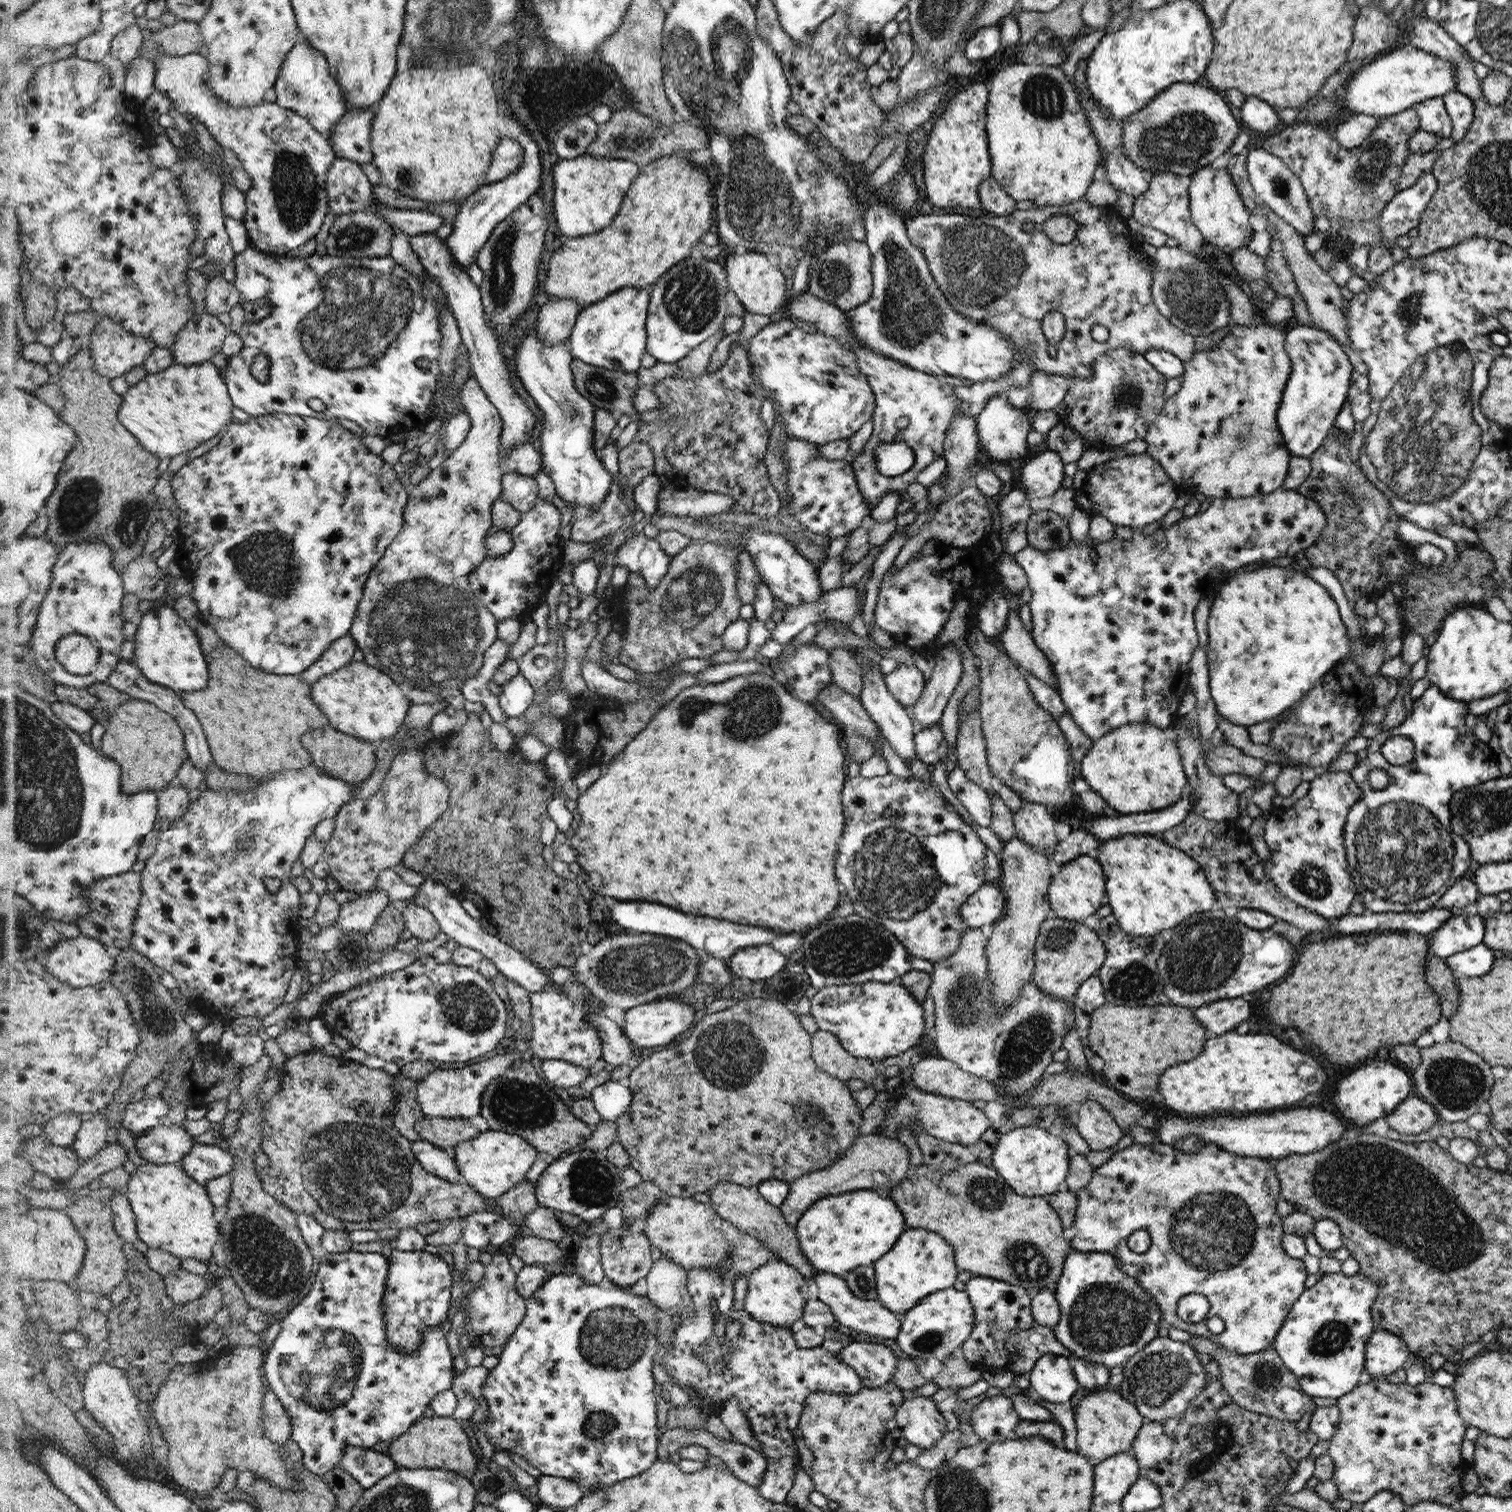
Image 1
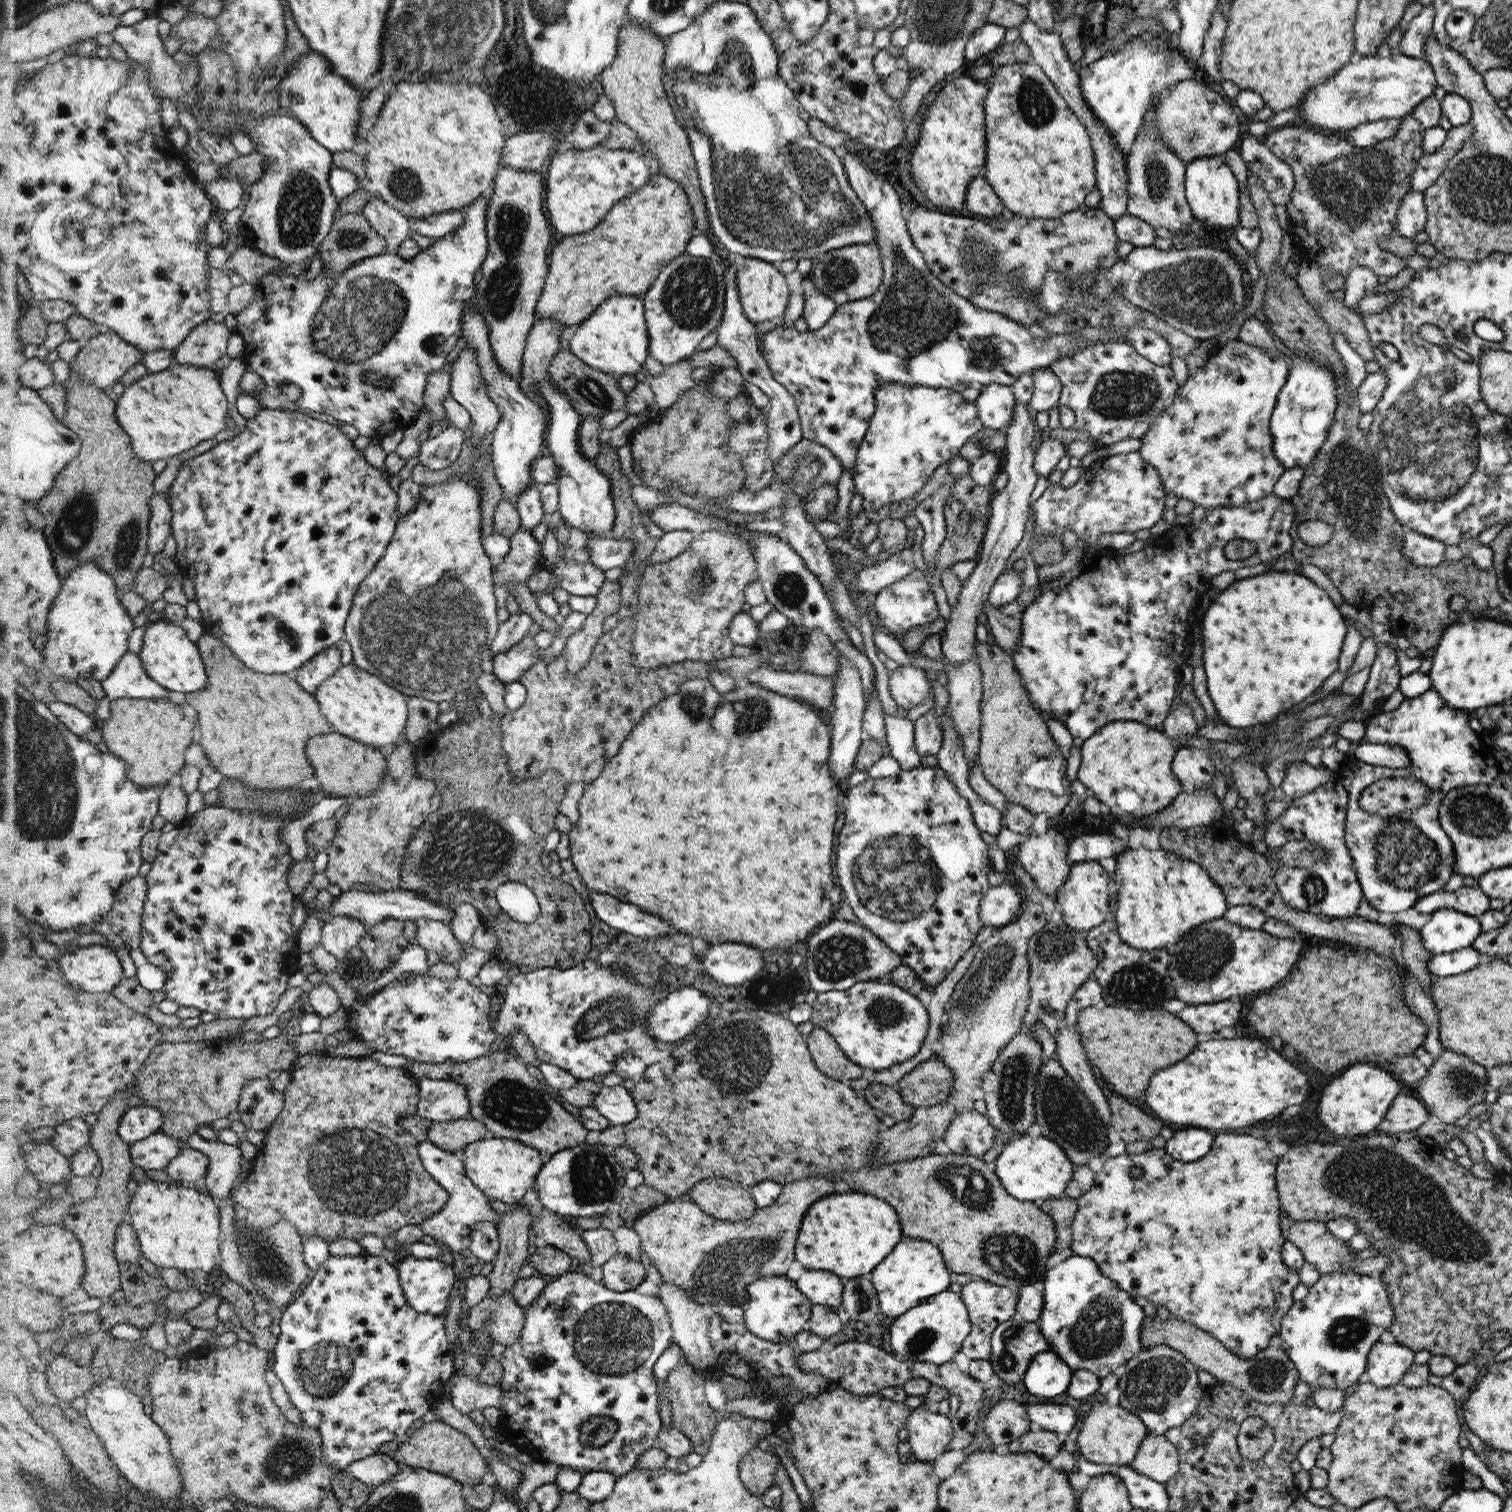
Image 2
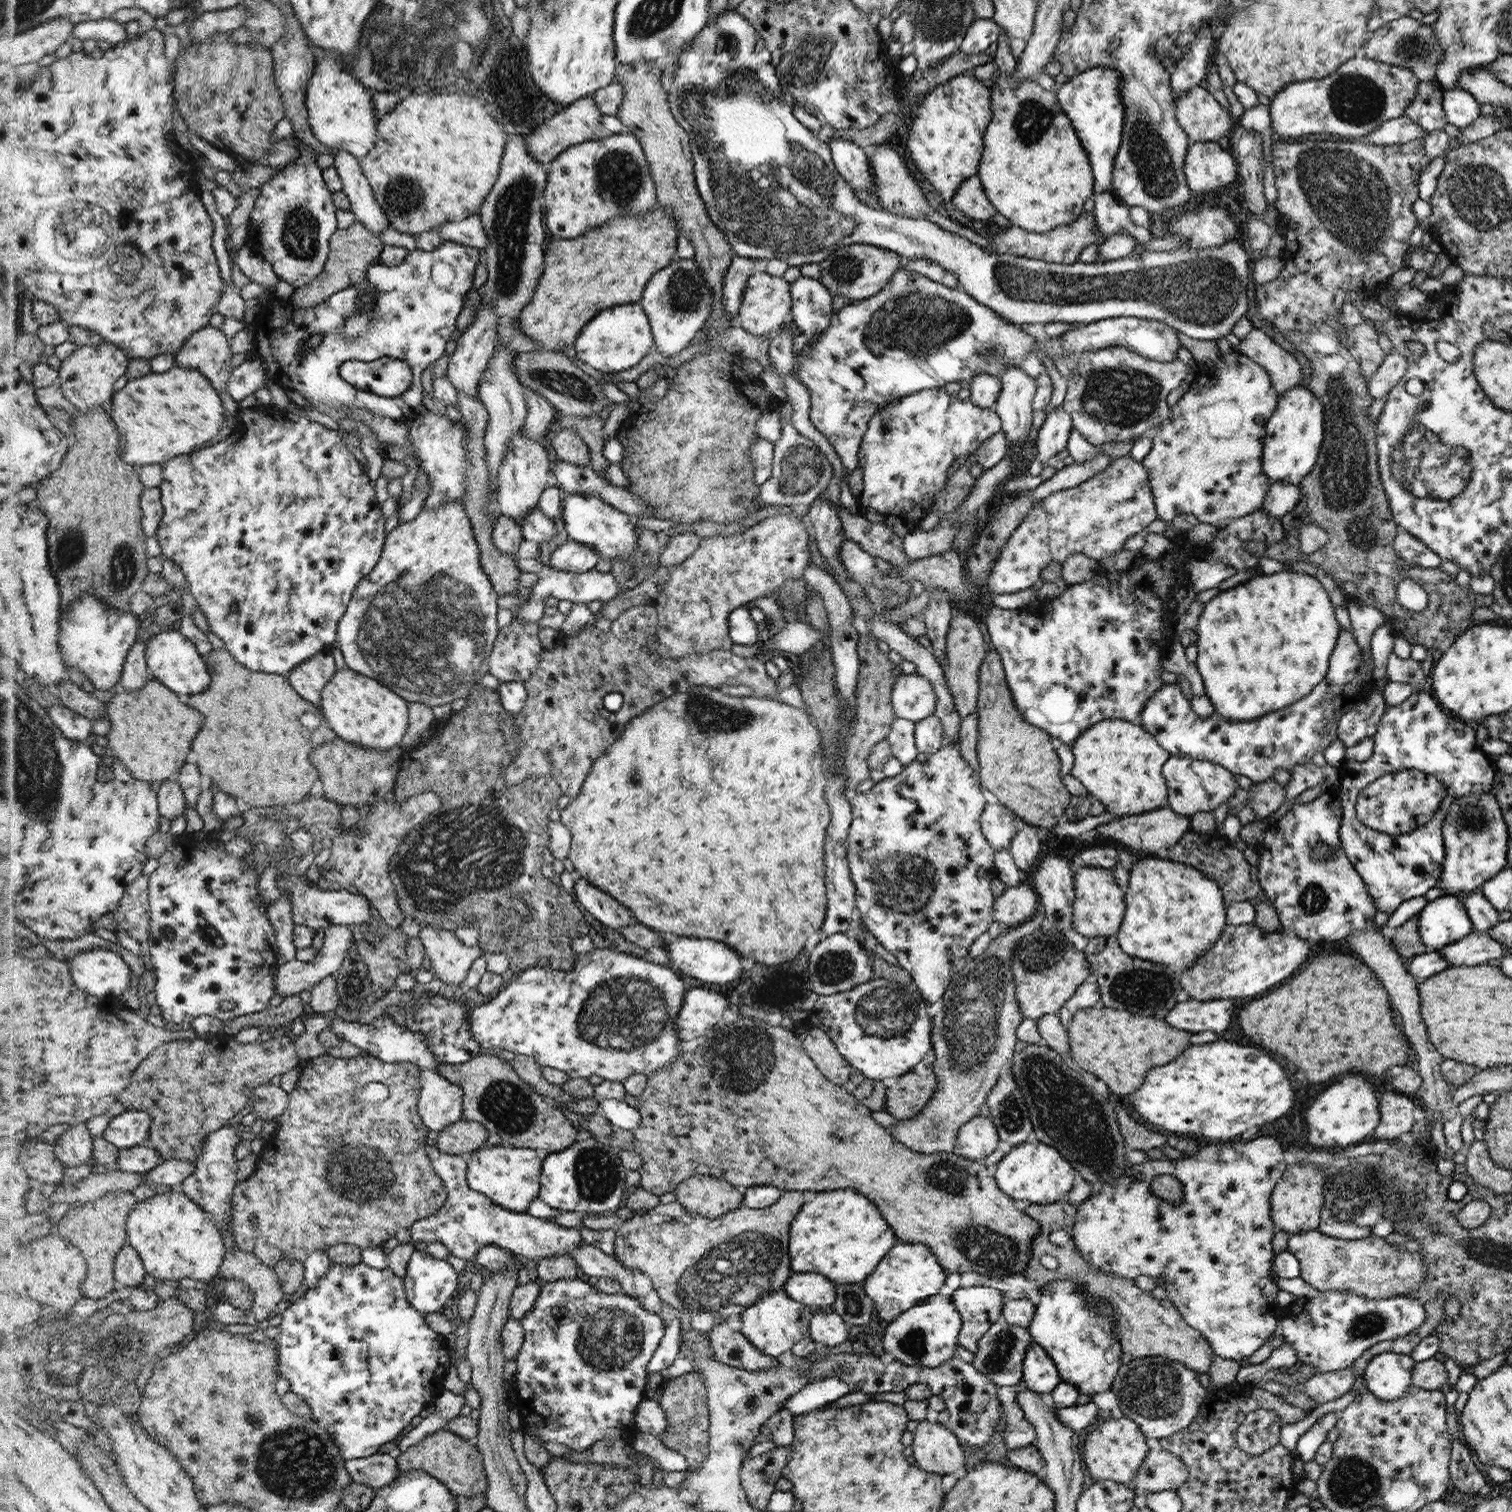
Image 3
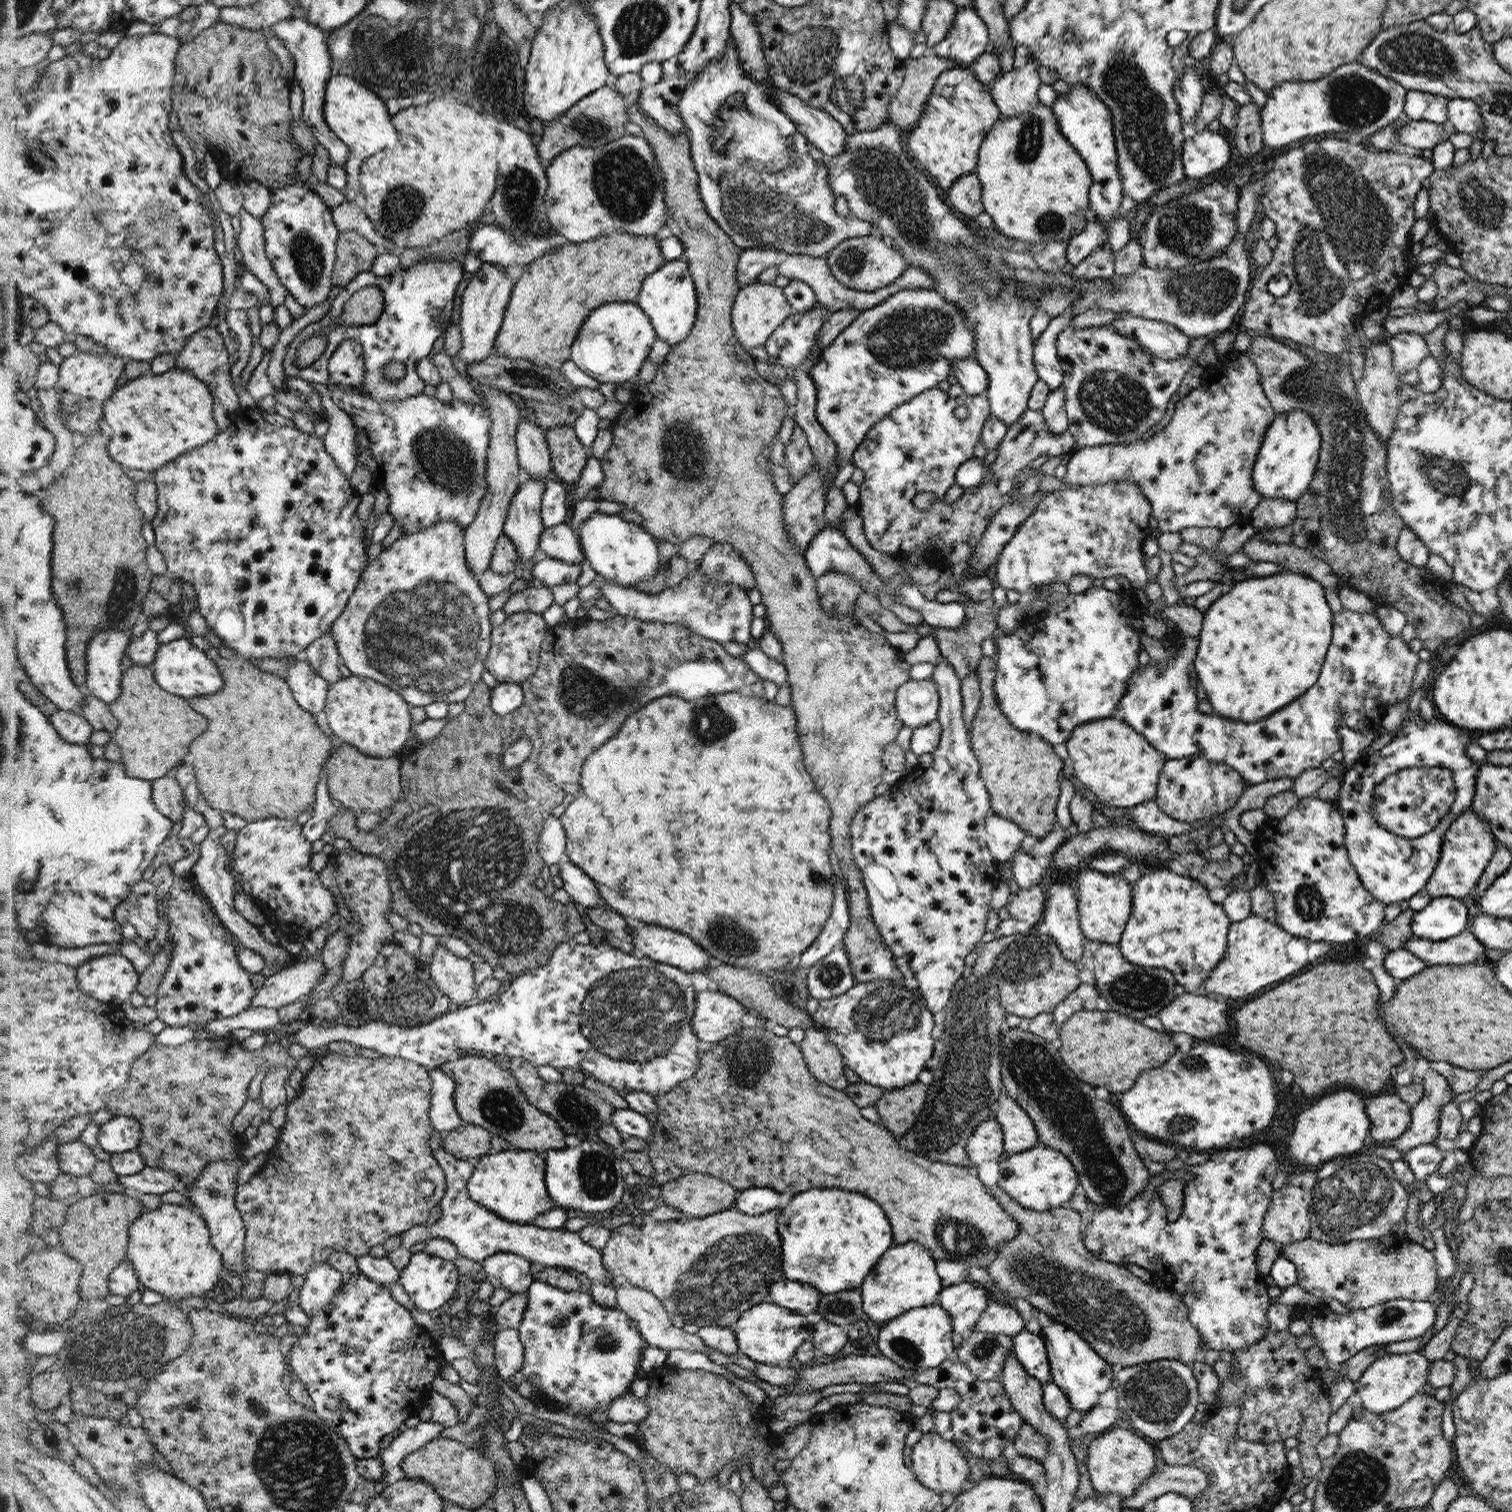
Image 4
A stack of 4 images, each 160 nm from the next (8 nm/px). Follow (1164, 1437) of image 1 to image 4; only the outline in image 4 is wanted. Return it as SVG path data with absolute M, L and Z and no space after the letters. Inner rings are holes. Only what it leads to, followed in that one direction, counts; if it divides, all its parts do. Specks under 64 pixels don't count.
M1167 1464L1159 1466L1156 1474L1147 1478L1134 1496L1125 1498L1122 1506L1142 1509L1151 1499L1162 1496L1165 1492L1177 1492L1189 1498L1200 1498L1209 1487L1209 1478L1204 1471L1194 1466Z

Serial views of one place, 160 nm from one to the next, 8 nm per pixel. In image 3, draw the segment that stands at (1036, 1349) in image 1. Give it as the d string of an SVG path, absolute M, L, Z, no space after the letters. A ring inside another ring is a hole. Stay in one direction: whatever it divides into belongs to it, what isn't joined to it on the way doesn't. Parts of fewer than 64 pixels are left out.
M1002 1316L996 1321L977 1342L977 1351L974 1353L974 1360L971 1362L976 1370L986 1374L994 1383L1000 1386L1017 1385L1024 1377L1024 1360L1026 1349L1034 1341L1029 1329L1022 1326L1014 1326Z

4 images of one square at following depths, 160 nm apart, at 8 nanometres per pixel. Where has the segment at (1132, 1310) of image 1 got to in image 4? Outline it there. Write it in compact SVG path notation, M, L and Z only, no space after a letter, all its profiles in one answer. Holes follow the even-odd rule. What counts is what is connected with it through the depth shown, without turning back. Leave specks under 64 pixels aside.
M1051 1318L1050 1325L1042 1328L1046 1346L1049 1346L1049 1361L1052 1363L1052 1383L1062 1389L1068 1397L1071 1407L1080 1412L1089 1412L1098 1405L1100 1395L1111 1387L1112 1364L1105 1361L1101 1355L1086 1342L1078 1332L1064 1326Z

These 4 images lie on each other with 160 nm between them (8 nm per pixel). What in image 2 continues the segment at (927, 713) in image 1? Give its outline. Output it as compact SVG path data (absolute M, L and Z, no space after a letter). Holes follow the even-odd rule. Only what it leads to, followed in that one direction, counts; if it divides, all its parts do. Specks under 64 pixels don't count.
M1015 402L1013 421L1005 430L1006 466L1004 466L1004 472L1008 474L1008 483L1002 491L995 492L990 501L986 536L981 544L977 565L961 588L959 601L952 608L950 621L946 626L946 635L942 638L941 650L949 661L948 664L954 664L954 666L964 664L968 658L972 657L974 646L977 643L975 634L977 618L983 610L983 602L989 597L990 589L993 588L997 578L1005 572L1006 560L1010 558L1010 554L1020 544L1026 532L1026 521L1031 510L1030 494L1038 478L1034 468L1036 450L1032 443L1039 434L1036 421L1030 417L1028 407L1029 403Z

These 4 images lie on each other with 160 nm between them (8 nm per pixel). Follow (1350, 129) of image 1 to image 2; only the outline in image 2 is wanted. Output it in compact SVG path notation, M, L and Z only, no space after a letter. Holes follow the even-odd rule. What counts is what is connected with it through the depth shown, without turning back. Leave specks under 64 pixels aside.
M1391 118L1365 122L1352 130L1348 130L1348 138L1350 138L1350 142L1352 142L1352 146L1355 148L1374 146L1382 140L1392 138L1398 132L1401 121L1402 120Z

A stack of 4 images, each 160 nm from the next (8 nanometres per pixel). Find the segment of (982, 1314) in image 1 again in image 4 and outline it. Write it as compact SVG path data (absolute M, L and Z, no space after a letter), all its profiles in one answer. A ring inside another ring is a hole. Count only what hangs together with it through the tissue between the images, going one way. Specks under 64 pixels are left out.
M962 1283L942 1290L940 1306L951 1316L953 1332L965 1337L974 1332L973 1328L983 1310L995 1300L993 1291L970 1283Z

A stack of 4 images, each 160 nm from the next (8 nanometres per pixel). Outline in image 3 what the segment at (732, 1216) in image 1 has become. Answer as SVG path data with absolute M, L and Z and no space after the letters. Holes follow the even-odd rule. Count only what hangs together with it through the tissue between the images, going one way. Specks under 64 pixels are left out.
M707 1175L686 1178L673 1193L676 1202L709 1219L722 1217L743 1204L742 1194L736 1190L736 1186Z

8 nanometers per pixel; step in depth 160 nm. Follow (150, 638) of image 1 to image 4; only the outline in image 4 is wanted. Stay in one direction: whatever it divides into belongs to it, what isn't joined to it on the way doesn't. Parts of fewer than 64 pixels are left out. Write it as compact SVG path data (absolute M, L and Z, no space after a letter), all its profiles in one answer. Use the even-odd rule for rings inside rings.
M190 637L163 644L158 651L158 657L156 657L154 665L158 683L172 694L178 694L178 696L184 696L184 698L216 694L226 684L217 662L210 658L204 650L197 648Z

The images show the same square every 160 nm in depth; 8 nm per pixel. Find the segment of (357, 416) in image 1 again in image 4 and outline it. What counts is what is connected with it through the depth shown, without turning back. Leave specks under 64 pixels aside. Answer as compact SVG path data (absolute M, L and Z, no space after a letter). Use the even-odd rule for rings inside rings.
M442 258L423 259L414 266L399 268L389 276L378 276L369 271L357 274L336 296L336 299L329 306L327 315L319 321L307 325L290 342L283 360L285 374L303 378L309 383L325 384L329 388L331 383L329 382L328 371L329 358L333 356L338 345L346 339L354 339L361 342L365 352L367 372L365 384L359 388L361 393L366 393L369 397L378 401L395 401L422 393L425 389L425 382L420 380L420 375L416 371L417 362L434 352L433 346L437 342L437 338L442 337L445 333L442 330L446 330L446 326L450 324L452 306L455 306L452 298L456 296L456 288L463 280L464 272L460 268L458 258L448 258L448 260ZM364 286L378 286L384 293L383 311L378 320L372 324L348 328L335 325L346 302ZM316 332L325 332L326 348L317 360L302 368L297 365L296 351L305 340L314 336ZM390 362L405 364L405 375L397 381L384 382L380 379L380 371L383 371L386 364L390 364Z

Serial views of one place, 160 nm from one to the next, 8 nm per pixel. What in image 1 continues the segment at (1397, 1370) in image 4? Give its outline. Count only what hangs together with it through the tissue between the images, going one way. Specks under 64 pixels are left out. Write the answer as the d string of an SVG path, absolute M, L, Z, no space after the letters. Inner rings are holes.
M1378 1328L1370 1335L1366 1345L1365 1369L1368 1370L1372 1378L1384 1378L1384 1376L1390 1376L1399 1368L1407 1367L1410 1363L1410 1358L1411 1353L1406 1342L1395 1334Z

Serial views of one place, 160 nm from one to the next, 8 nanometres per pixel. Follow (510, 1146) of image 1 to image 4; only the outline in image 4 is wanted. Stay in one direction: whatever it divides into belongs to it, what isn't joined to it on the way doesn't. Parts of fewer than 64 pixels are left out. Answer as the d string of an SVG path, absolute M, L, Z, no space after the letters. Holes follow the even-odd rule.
M510 1148L508 1151L492 1152L480 1157L474 1161L474 1165L467 1183L470 1198L504 1220L531 1224L536 1216L557 1206L550 1198L545 1184L544 1153Z

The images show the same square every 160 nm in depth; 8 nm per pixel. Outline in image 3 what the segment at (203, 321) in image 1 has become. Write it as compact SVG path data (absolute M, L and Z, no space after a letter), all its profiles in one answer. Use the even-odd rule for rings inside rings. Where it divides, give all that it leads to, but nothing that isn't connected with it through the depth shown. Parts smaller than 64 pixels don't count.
M221 327L200 329L177 353L178 366L201 370L222 396L231 394L229 382L235 371L231 338Z

